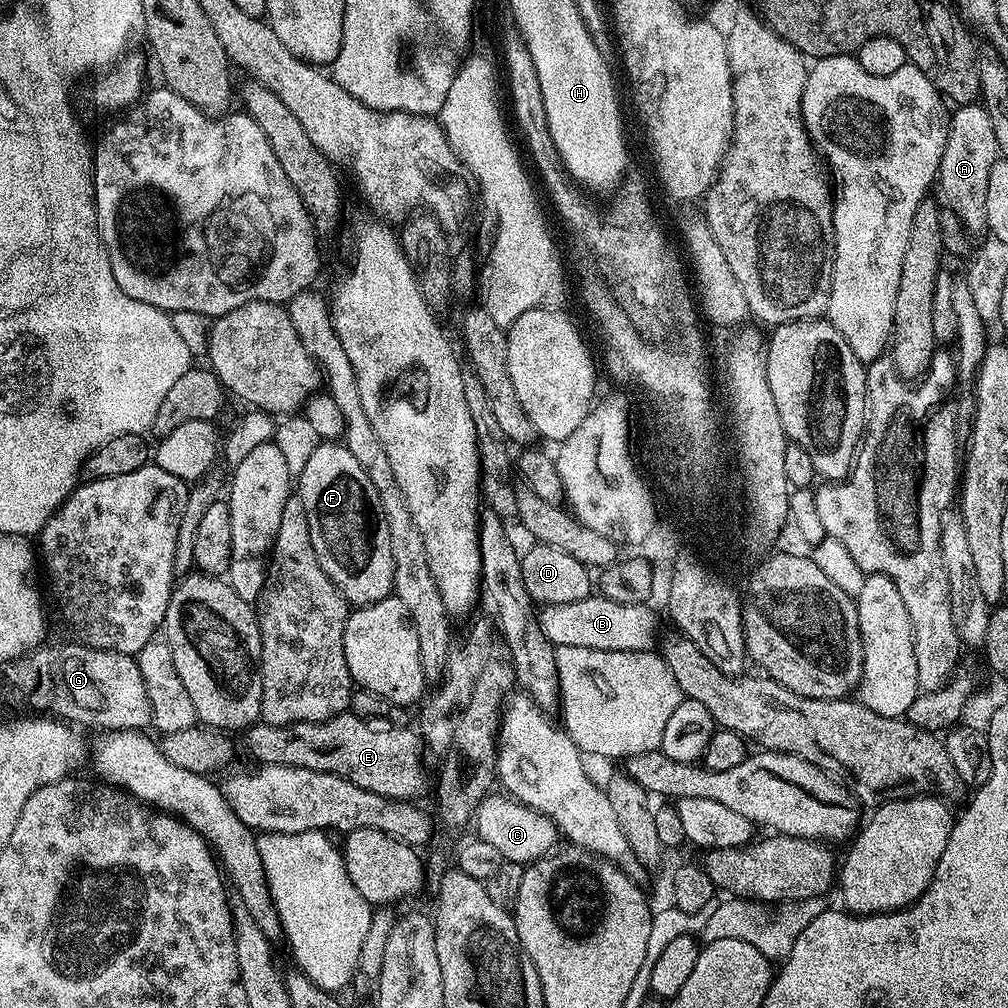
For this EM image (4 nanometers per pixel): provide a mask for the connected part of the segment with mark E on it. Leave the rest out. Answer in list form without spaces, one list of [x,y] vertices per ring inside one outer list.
[[[345,710],[329,720],[303,720],[297,724],[257,722],[247,729],[248,748],[260,764],[285,764],[315,772],[344,776],[390,800],[412,798],[424,784],[424,760],[420,757],[422,740],[404,726],[375,728],[371,719],[354,716]]]

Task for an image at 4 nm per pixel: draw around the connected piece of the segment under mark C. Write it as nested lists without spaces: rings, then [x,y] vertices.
[[[507,794],[492,795],[485,795],[474,809],[475,835],[482,842],[490,842],[490,846],[495,846],[504,861],[527,866],[557,847],[558,833],[551,820],[546,819],[540,812],[519,804]]]

